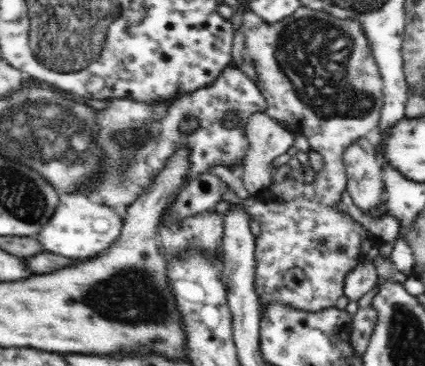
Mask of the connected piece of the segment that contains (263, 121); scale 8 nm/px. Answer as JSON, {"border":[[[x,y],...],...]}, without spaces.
{"border":[[[265,111],[254,112],[245,121],[245,134],[249,143],[248,153],[244,157],[240,177],[249,195],[256,195],[271,184],[269,165],[279,155],[284,155],[294,145],[294,133],[285,130],[280,123],[268,116]]]}

